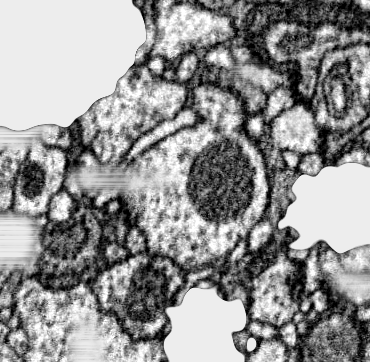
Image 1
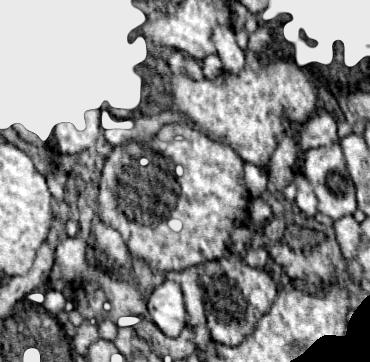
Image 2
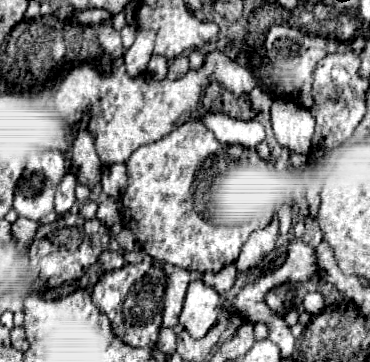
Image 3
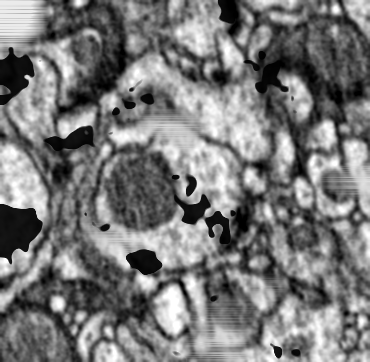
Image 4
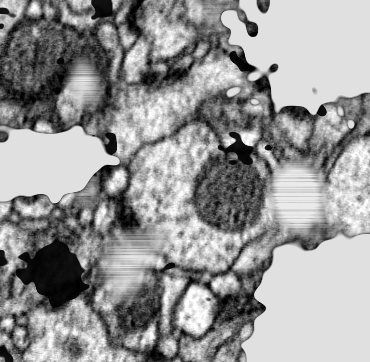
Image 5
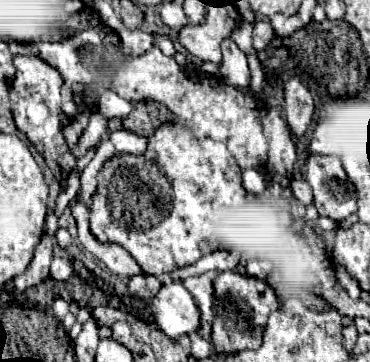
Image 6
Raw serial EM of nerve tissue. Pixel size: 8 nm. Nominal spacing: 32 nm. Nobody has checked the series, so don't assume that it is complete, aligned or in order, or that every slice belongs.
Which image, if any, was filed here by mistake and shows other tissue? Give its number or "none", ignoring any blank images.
none

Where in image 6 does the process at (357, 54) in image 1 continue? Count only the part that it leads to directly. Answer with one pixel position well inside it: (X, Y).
(36, 93)

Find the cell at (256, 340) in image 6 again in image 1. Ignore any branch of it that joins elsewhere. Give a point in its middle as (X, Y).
(139, 292)

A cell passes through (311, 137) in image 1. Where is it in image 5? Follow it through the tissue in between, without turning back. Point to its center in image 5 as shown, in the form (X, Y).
(295, 129)

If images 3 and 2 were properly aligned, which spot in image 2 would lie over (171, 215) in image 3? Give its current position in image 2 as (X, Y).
(198, 215)

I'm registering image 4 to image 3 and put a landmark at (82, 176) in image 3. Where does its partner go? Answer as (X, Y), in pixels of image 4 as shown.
(287, 176)

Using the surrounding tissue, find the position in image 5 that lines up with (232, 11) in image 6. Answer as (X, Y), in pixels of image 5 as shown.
(137, 11)

